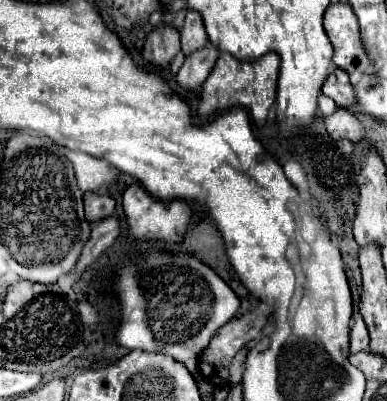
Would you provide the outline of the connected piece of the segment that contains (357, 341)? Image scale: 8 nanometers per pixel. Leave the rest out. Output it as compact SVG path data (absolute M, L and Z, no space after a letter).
M357 317L351 327L351 347L349 349L351 349L351 353L359 353L359 351L369 349L369 333L367 333L367 327L361 317Z

